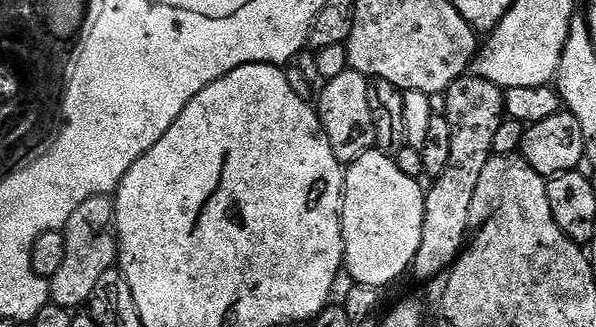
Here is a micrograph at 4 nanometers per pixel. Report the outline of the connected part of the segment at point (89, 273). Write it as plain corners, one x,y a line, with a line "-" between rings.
99,196
84,200
84,204
80,204
80,208
72,212
64,227
64,233
66,236
64,264
60,264
56,276
49,279
50,302
56,306
82,308
89,303
100,276
115,269
118,261
120,230
116,225
115,199
110,196

